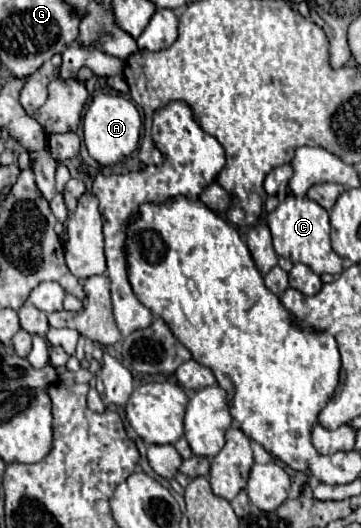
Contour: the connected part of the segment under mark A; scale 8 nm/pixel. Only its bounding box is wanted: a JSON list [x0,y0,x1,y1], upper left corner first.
[83,93,141,167]

